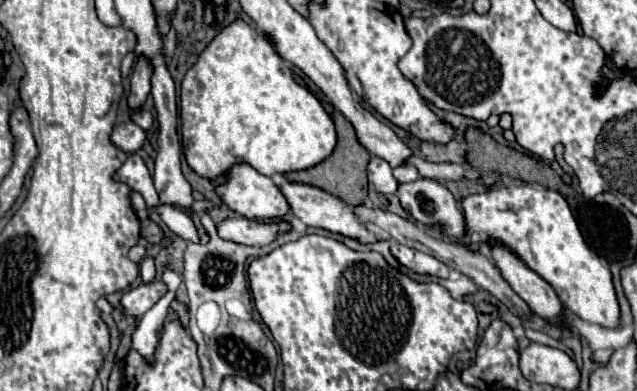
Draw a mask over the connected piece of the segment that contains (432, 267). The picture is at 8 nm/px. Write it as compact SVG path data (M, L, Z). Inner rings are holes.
M393 241L393 245L391 245L391 253L399 259L401 265L405 265L417 273L427 273L427 275L435 275L435 277L449 277L449 267L445 263L437 261L433 255L399 245L397 241Z

